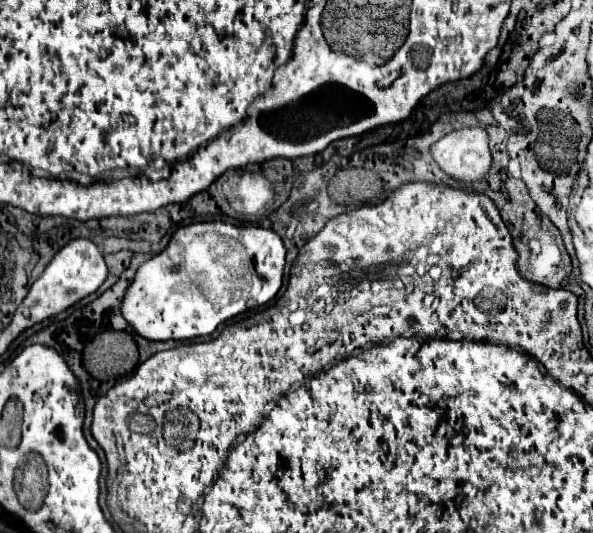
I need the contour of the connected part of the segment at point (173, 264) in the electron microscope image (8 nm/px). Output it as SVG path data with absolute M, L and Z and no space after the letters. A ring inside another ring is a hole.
M219 220L181 226L159 254L137 268L137 274L121 302L121 316L137 336L151 342L209 336L221 322L273 300L283 284L283 268L285 246L273 230L259 226L235 226Z

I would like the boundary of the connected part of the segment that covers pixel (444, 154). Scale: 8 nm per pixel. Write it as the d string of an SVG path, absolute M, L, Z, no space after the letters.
M481 126L461 128L431 146L431 154L443 172L463 182L475 182L491 166L489 138Z

